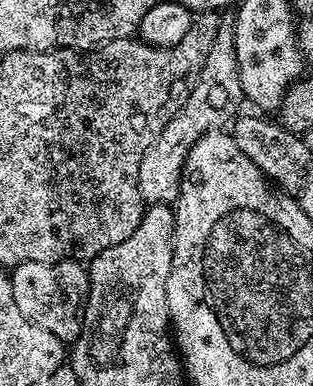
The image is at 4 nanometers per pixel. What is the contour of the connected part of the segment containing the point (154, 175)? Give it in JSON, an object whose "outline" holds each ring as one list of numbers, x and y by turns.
{"outline":[[221,26,218,27,213,45,203,62,203,70,195,73,183,106,171,119,165,121,156,142,143,154,143,162,139,162,139,194,146,205,172,205,176,201,181,190,185,159,195,142,199,142,208,132,224,129,242,111,241,104,243,105,243,97,233,45,233,30,232,27]]}

